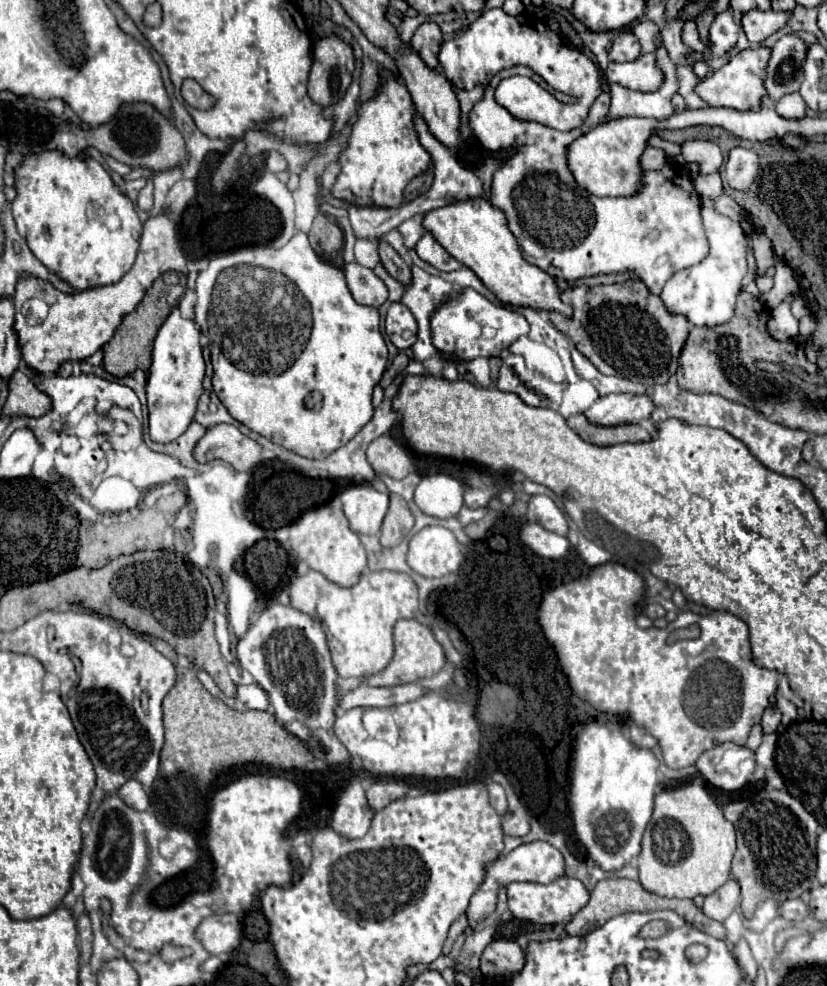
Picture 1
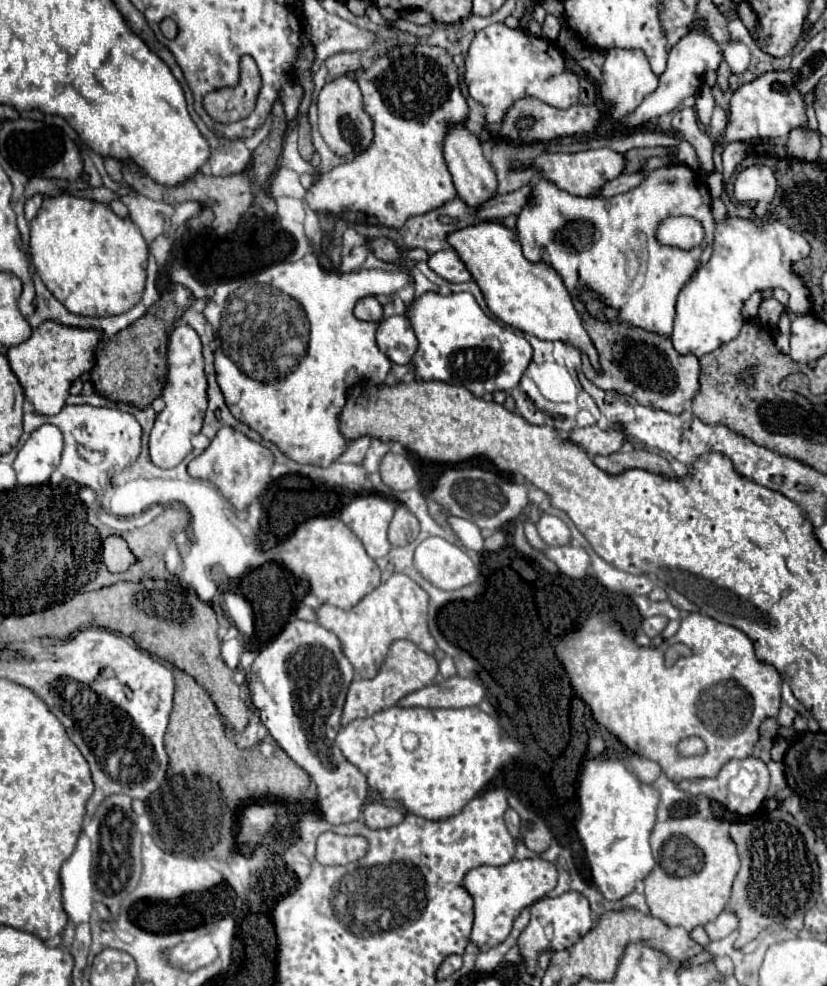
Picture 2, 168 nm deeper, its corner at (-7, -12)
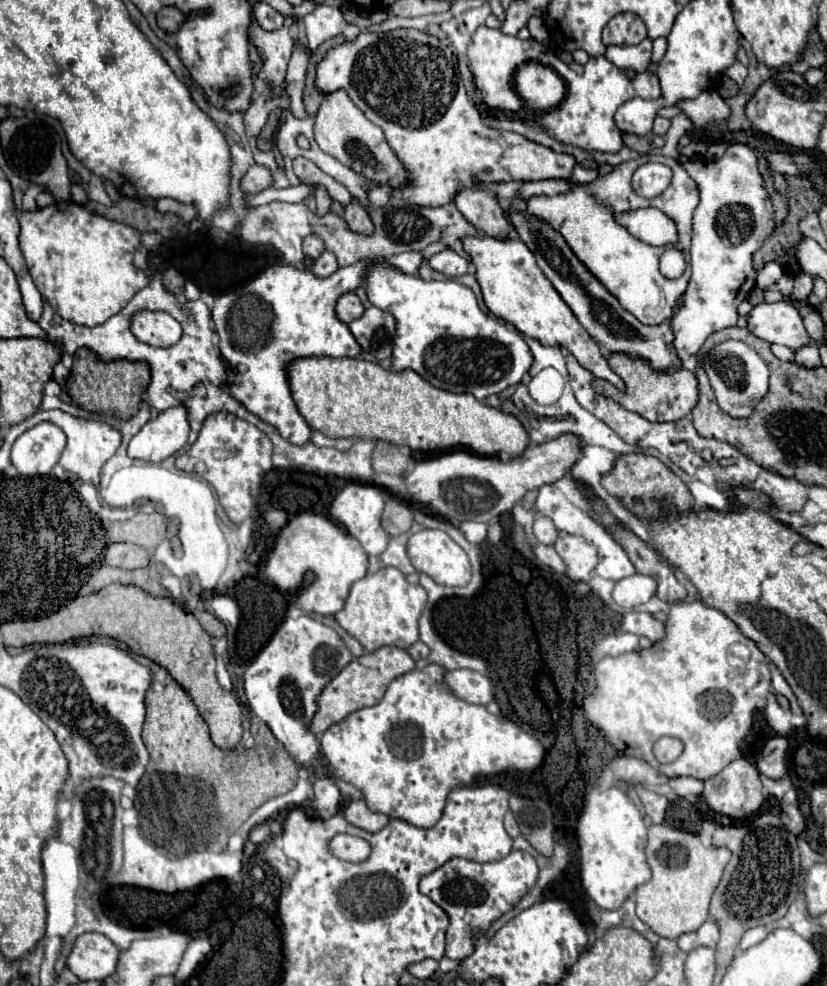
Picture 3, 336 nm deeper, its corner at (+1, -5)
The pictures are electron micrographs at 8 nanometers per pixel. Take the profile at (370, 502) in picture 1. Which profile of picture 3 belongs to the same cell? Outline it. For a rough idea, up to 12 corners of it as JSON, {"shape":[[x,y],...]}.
{"shape":[[347,483],[329,507],[331,517],[381,555],[389,535],[381,527],[387,493]]}

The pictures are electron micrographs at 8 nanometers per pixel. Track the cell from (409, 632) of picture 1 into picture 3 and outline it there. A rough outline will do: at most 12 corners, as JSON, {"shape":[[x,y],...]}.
{"shape":[[381,647],[353,659],[323,687],[309,731],[321,735],[379,703],[415,661]]}

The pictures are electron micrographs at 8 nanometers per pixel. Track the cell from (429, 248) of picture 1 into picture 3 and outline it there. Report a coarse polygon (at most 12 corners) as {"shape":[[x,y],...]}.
{"shape":[[451,249],[429,259],[435,271],[451,277],[465,275],[467,259]]}

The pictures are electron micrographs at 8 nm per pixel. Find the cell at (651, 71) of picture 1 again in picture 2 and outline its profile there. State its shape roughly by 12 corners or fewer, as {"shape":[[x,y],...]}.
{"shape":[[703,22],[669,52],[655,92],[623,124],[641,126],[699,92],[723,60]]}

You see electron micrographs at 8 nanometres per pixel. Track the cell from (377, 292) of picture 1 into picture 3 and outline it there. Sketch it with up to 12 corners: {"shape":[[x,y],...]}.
{"shape":[[355,293],[337,299],[335,313],[343,323],[363,315],[363,303]]}

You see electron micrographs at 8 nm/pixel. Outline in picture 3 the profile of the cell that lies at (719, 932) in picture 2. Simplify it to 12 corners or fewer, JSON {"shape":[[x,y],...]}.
{"shape":[[709,919],[695,933],[679,937],[683,953],[697,947],[715,947],[719,939],[715,921]]}

